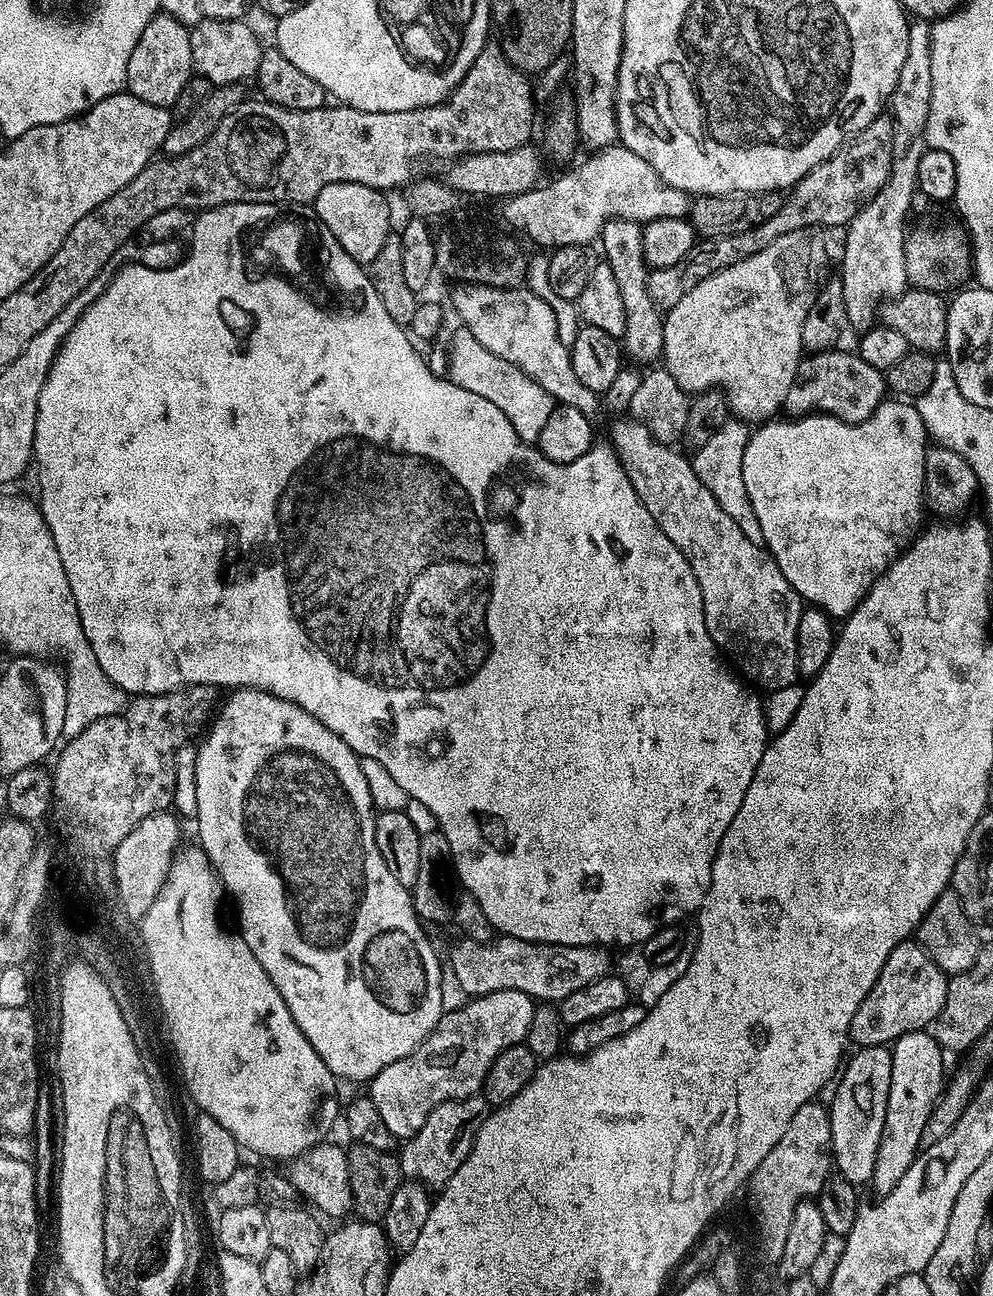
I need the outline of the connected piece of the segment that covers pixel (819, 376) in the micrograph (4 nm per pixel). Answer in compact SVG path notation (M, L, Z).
M833 350L819 353L818 360L824 365L813 371L808 381L800 381L792 385L788 396L784 399L784 408L790 410L796 407L800 414L823 414L836 416L846 424L860 424L872 416L872 411L879 406L886 396L886 380L882 372L873 365L868 364L859 354L851 356L848 350Z

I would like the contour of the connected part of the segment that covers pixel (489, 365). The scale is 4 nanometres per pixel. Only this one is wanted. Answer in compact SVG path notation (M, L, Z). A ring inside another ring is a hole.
M460 326L457 329L448 344L447 375L458 386L470 390L470 394L482 394L482 398L494 402L494 406L506 414L510 426L514 426L514 434L518 434L524 444L535 445L553 412L552 396L519 366L482 346L482 342L478 342L467 328Z

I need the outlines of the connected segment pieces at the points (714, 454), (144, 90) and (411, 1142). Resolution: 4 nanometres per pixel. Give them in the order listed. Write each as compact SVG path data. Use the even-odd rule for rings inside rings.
M738 420L733 421L725 421L721 427L709 435L707 442L703 444L701 449L695 451L691 461L692 468L700 478L700 482L712 492L721 509L736 520L743 536L749 538L754 545L763 547L765 538L762 534L762 527L758 522L758 517L754 514L753 504L750 502L745 479L742 476L743 458L745 448L748 445L750 430L745 423Z
M157 14L142 30L142 38L130 56L127 91L159 108L171 109L176 105L186 82L194 75L190 32L176 19L172 14Z
M480 1094L442 1102L428 1115L418 1134L414 1134L403 1145L404 1153L400 1156L399 1171L405 1177L417 1178L428 1186L446 1184L470 1154L478 1130L482 1130L482 1122L486 1122L489 1111L488 1101Z

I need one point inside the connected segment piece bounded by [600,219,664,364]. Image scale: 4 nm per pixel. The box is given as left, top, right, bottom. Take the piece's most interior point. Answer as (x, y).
(643, 338)

